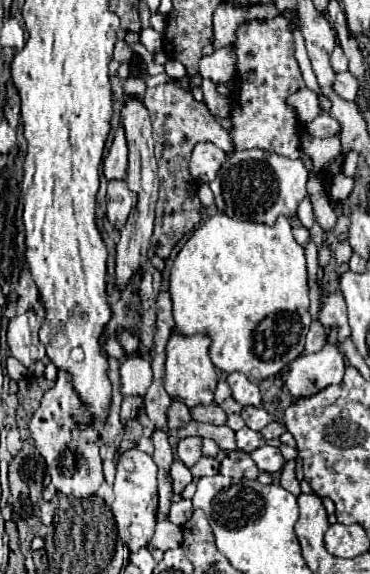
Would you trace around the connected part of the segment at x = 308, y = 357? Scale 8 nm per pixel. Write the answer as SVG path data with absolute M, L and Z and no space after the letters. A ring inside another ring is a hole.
M325 344L315 354L303 354L289 362L289 370L279 374L293 398L311 398L331 384L341 384L345 358L335 344Z

